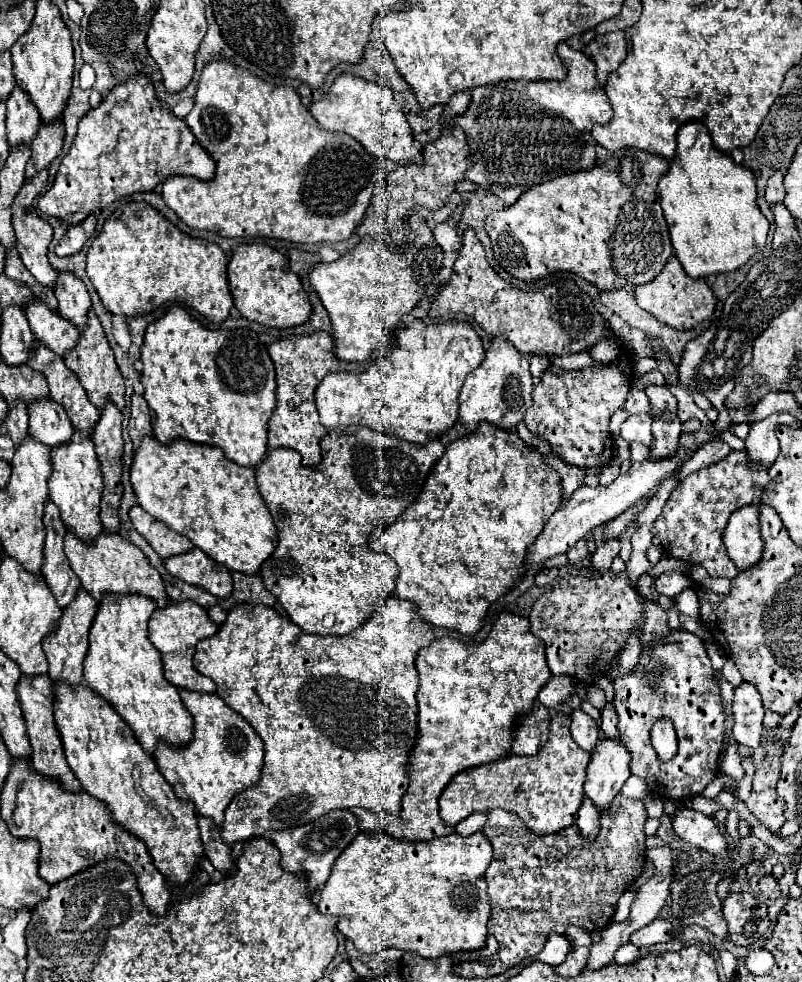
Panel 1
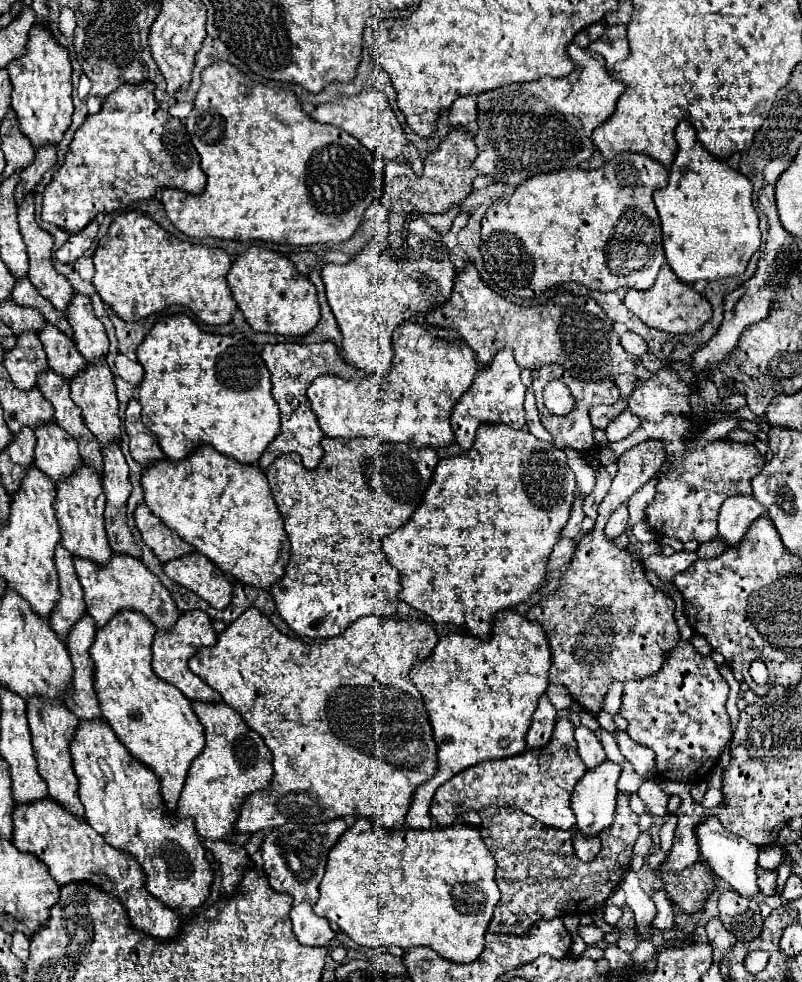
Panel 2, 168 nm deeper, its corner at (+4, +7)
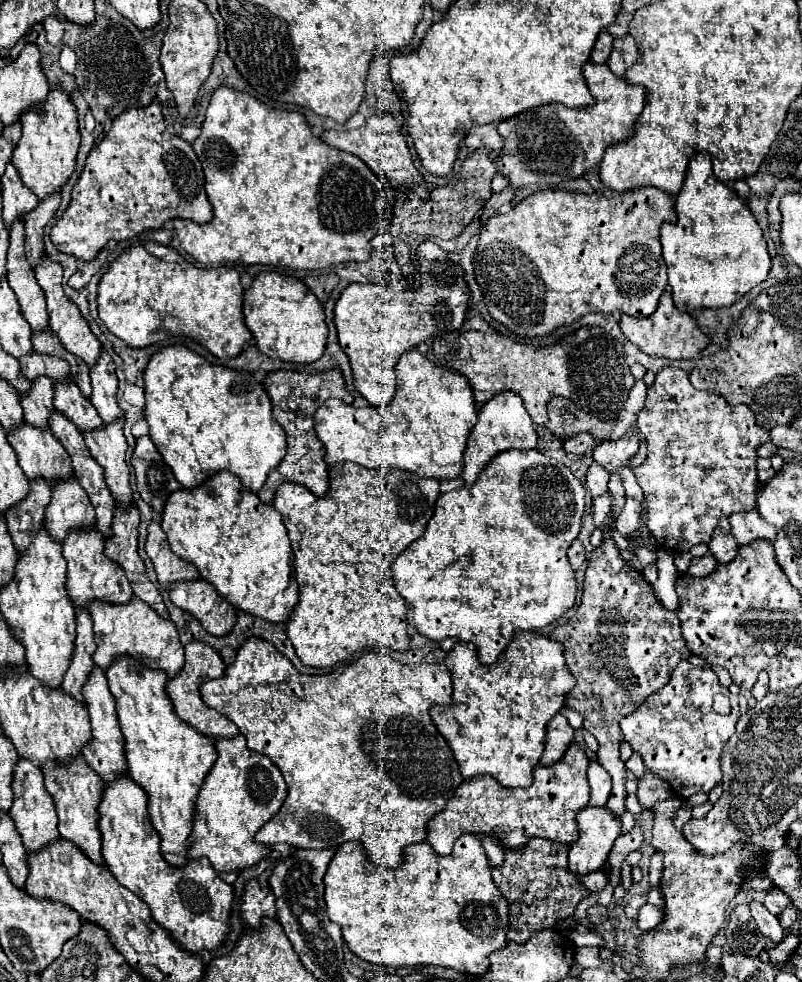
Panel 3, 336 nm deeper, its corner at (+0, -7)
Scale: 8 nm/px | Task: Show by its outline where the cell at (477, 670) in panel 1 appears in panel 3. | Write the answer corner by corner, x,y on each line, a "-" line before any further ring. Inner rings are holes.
519,631
507,647
503,659
495,665
483,665
477,659
473,643
457,643
445,657
445,665
453,679
453,703
431,707
431,719
449,743
461,775
465,775
465,779
491,775
503,787
529,787
533,783
531,771
539,763
545,749
547,723
565,705
565,695
575,685
575,677
563,659
563,645
531,631

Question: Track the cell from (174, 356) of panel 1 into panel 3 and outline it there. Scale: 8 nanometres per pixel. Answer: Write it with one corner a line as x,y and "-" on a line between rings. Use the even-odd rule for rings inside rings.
183,345
165,347
151,357
145,369
145,421
151,429
151,441
185,489
195,489
211,475
229,471
237,475
249,491
257,493
269,471
281,463
287,449
285,431
273,421
271,401
263,385
247,371
231,371
211,365

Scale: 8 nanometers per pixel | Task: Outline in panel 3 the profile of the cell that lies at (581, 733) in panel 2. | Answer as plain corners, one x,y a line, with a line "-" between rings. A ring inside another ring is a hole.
593,761
589,763
589,785
591,785
591,807
605,807
609,793
611,793
611,775
607,771
603,771
603,767

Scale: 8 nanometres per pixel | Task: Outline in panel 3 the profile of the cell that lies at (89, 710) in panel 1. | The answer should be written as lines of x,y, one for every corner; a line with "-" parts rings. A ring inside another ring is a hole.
119,777
111,785
105,785
105,795
99,805
99,831
103,839
103,859
113,877
141,897
147,907
151,909
151,917
155,923
163,925
169,931
171,939
187,953
201,953
201,951
217,951
229,935
229,919
231,919
231,905
233,905
233,887
227,885
219,873
207,863
207,859
189,861
183,869
169,865
159,853
159,835
153,829
147,813
147,795
145,791
129,777

